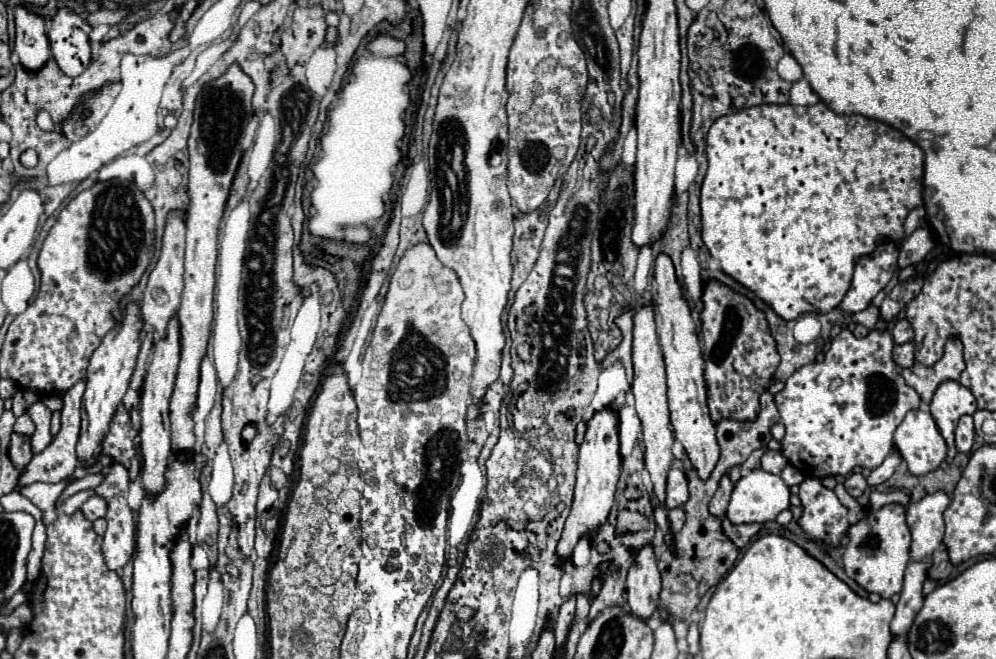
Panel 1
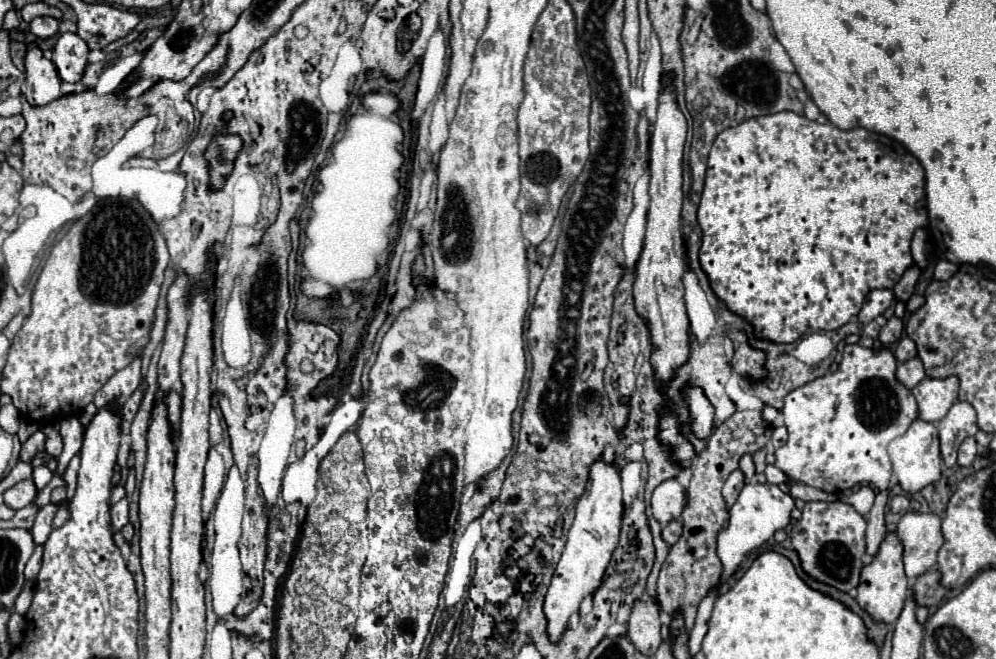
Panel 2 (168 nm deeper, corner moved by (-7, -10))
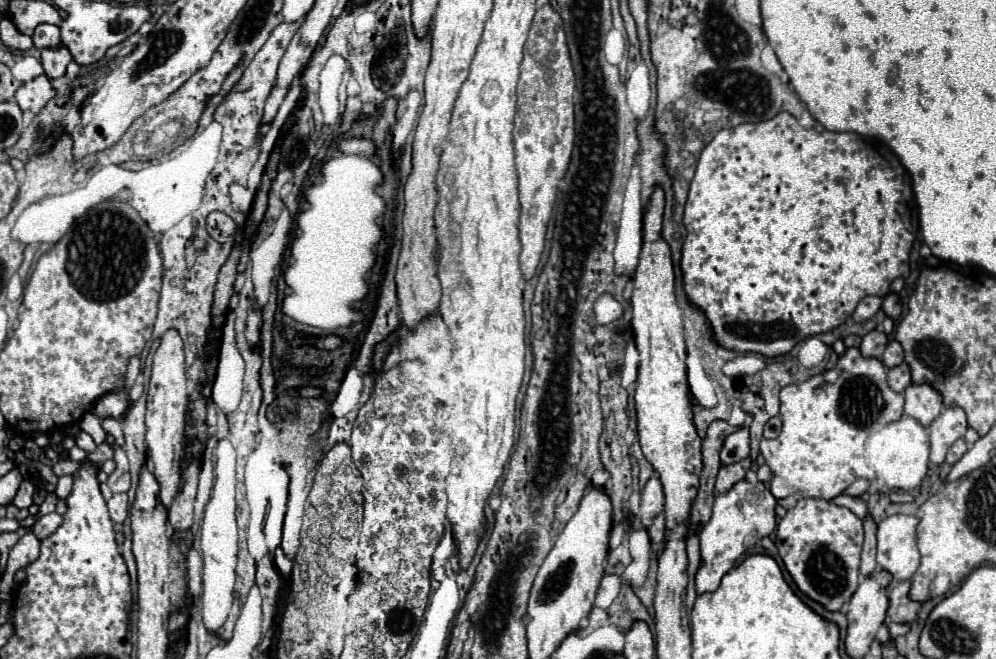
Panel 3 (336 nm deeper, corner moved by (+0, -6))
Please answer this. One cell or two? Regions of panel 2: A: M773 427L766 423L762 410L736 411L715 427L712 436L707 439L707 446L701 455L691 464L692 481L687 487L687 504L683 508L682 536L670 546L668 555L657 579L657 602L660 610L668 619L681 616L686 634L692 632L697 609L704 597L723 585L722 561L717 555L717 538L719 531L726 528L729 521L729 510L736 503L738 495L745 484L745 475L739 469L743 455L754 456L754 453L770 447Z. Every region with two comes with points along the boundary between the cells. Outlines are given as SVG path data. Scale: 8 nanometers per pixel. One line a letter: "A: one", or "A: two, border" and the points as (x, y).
A: two, border (738, 469), (735, 469), (724, 480), (720, 489), (725, 507), (728, 510)

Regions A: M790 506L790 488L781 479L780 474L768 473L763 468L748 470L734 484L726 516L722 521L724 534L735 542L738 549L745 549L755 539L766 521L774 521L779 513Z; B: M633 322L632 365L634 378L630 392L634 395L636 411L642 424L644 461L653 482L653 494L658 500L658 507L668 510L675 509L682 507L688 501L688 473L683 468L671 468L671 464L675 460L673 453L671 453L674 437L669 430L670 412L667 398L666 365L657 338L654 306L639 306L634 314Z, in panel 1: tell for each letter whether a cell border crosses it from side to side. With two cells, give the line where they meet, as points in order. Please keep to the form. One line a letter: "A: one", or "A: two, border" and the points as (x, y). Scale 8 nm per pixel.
A: two, border (726, 515), (733, 524), (762, 524)
B: two, border (670, 468), (666, 472), (665, 496), (663, 498), (665, 507)

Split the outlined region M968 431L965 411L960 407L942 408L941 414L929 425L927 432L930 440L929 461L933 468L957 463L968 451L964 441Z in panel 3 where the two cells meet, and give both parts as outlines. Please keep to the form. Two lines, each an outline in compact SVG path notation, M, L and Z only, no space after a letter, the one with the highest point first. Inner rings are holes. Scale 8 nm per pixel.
M960 407L942 408L941 414L929 425L929 461L933 468L945 465L946 453L955 441L968 431L965 411Z
M964 438L955 441L955 443L947 450L945 465L950 467L954 463L957 463L957 461L963 457L963 454L968 451L968 448L968 443L964 441Z

